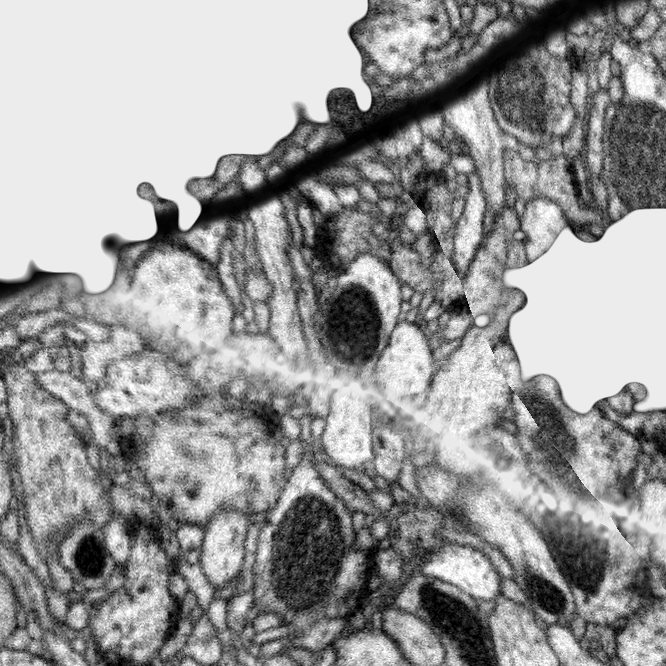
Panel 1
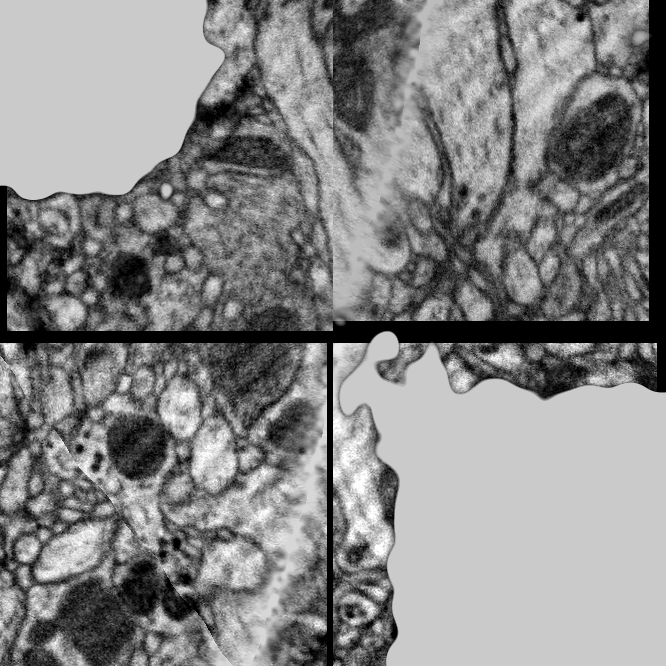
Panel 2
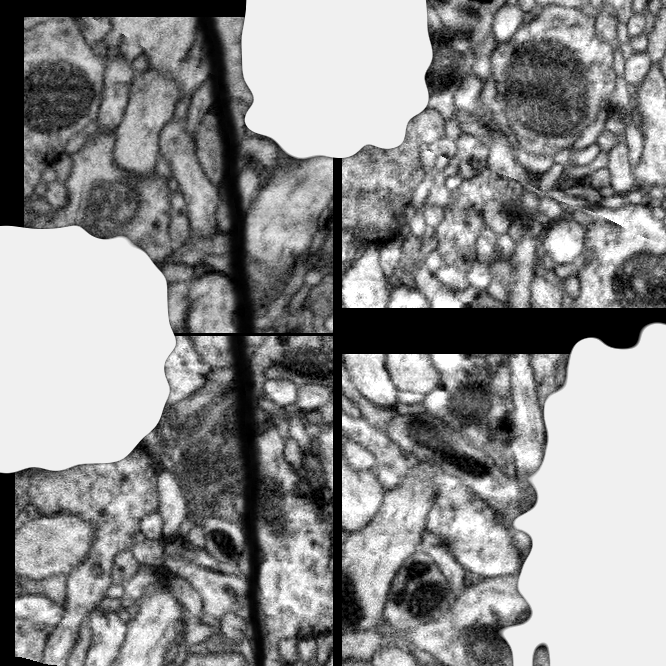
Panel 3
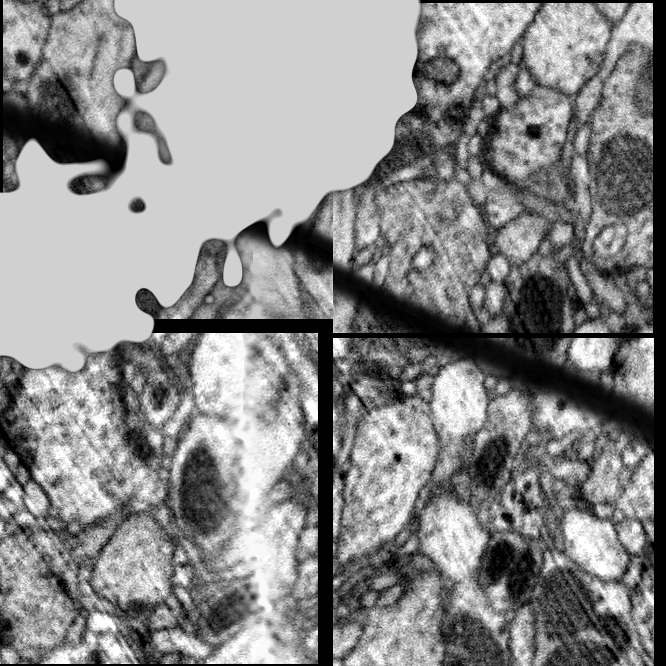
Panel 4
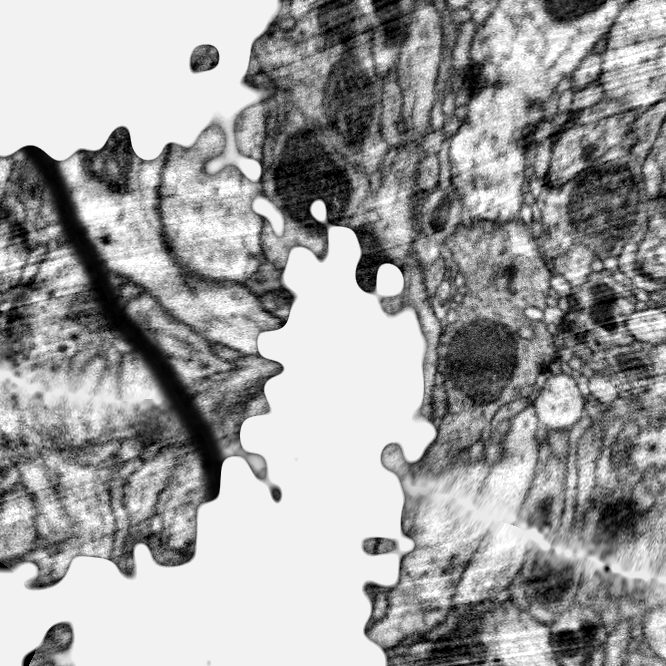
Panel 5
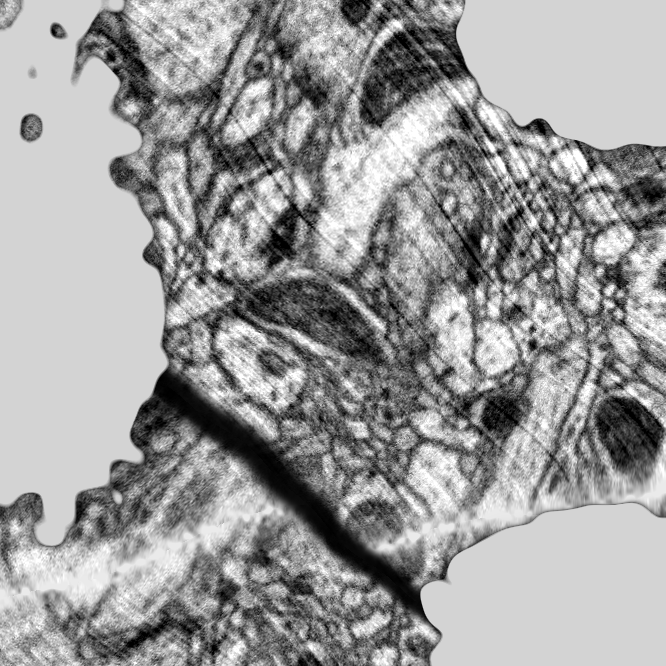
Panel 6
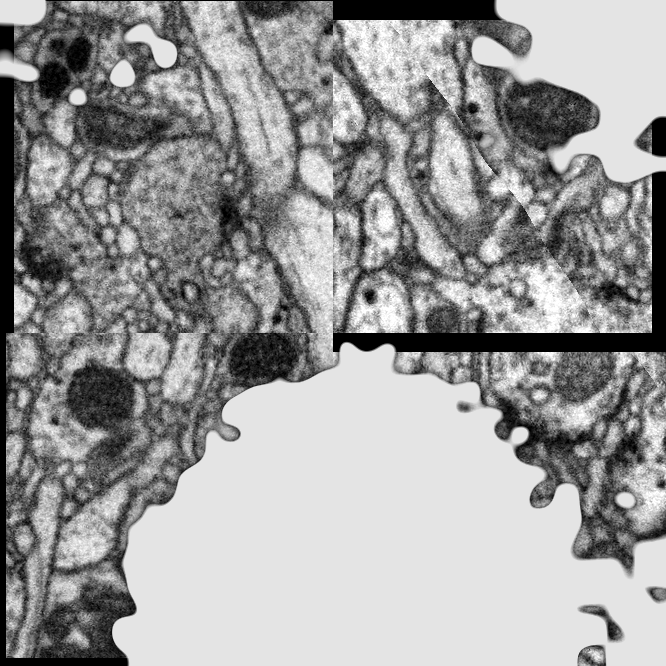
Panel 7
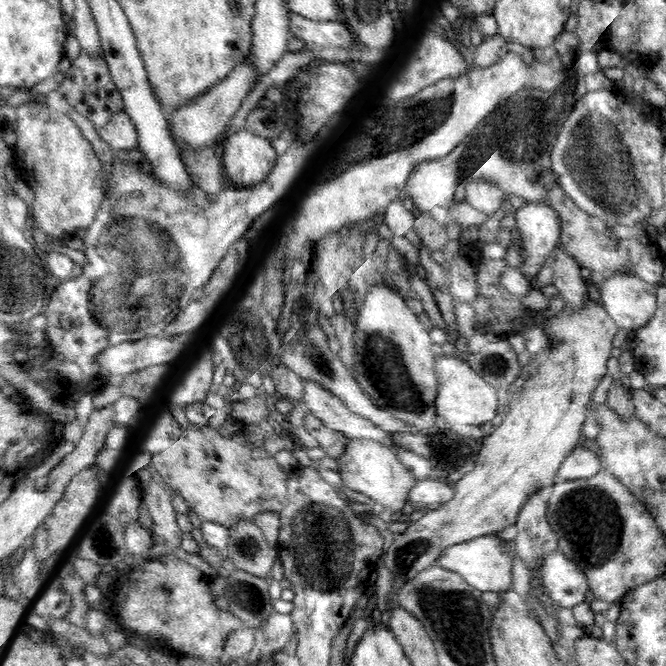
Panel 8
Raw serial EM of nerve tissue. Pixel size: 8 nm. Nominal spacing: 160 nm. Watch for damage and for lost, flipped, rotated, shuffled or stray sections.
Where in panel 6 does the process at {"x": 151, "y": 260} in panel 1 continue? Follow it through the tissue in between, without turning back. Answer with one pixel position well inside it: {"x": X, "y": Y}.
{"x": 262, "y": 364}

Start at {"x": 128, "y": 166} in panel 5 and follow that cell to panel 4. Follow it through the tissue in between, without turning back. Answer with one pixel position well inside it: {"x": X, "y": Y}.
{"x": 79, "y": 90}

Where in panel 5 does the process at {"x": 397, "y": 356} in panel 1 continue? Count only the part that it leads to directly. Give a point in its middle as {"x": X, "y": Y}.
{"x": 558, "y": 402}

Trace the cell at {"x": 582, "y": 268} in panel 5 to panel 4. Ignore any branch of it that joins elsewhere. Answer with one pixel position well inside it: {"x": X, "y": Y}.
{"x": 517, "y": 241}

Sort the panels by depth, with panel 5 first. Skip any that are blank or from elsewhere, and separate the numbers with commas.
5, 4, 2, 7, 3, 6, 8, 1

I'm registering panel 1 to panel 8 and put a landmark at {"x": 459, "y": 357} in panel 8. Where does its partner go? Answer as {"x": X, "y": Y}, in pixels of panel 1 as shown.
{"x": 417, "y": 328}

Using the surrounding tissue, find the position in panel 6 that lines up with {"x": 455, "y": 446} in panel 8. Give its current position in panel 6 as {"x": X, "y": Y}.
{"x": 489, "y": 400}

